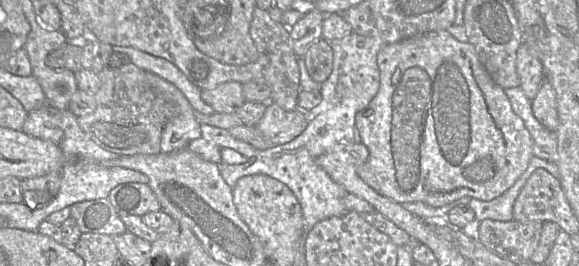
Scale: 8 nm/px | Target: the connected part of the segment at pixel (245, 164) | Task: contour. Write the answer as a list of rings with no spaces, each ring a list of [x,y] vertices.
[[[354,32],[329,43],[334,54],[333,70],[321,84],[320,108],[309,115],[308,125],[301,135],[288,143],[258,150],[234,138],[229,130],[201,124],[200,138],[192,140],[184,148],[215,163],[231,189],[239,179],[257,174],[267,175],[285,184],[300,203],[304,219],[304,241],[307,233],[318,222],[347,212],[343,205],[346,190],[334,182],[315,161],[336,145],[353,143],[356,115],[368,106],[380,87],[377,55],[386,44],[380,38]]]

